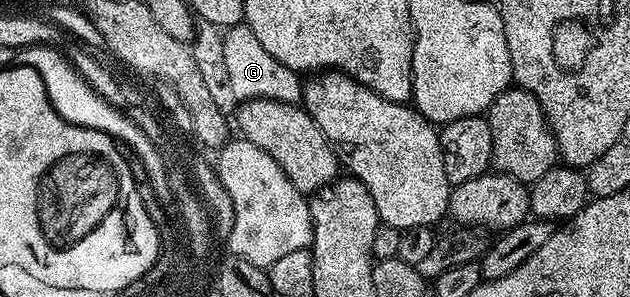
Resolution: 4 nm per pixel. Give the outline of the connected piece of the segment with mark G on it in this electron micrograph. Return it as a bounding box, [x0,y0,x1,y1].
[223,22,304,104]

